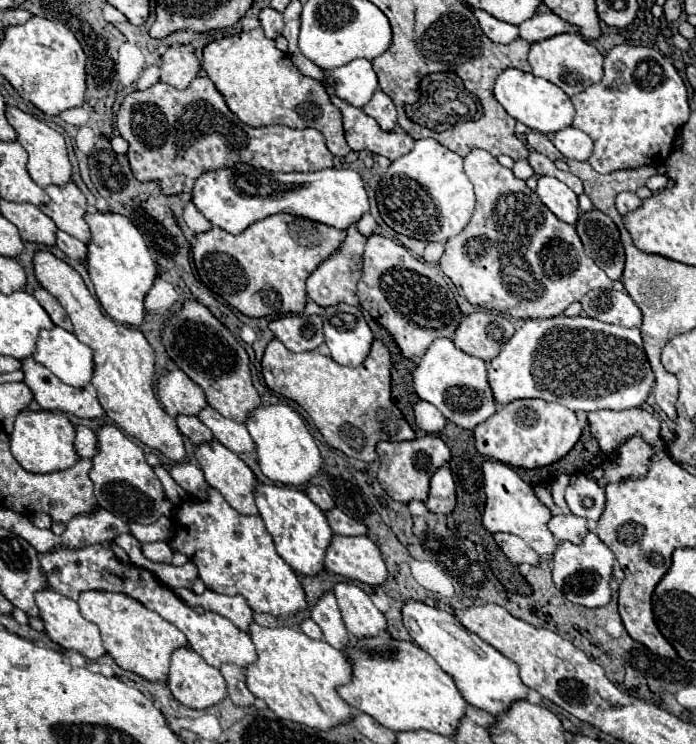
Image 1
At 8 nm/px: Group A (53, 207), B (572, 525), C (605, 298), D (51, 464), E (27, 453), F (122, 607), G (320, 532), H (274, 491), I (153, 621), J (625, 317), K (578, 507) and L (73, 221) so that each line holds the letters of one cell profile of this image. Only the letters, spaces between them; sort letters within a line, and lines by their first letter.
A L
B
C J
D E
F I
G H
K

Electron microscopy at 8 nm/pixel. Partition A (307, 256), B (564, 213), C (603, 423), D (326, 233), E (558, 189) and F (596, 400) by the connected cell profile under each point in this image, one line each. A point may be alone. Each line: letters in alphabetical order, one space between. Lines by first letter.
A D
B E
C
F

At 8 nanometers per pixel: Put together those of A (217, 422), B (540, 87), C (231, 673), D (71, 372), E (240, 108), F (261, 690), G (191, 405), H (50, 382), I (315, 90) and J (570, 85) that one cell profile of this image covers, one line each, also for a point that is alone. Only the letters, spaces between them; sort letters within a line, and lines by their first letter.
A
B
C
D
E I
F
G
H
J

